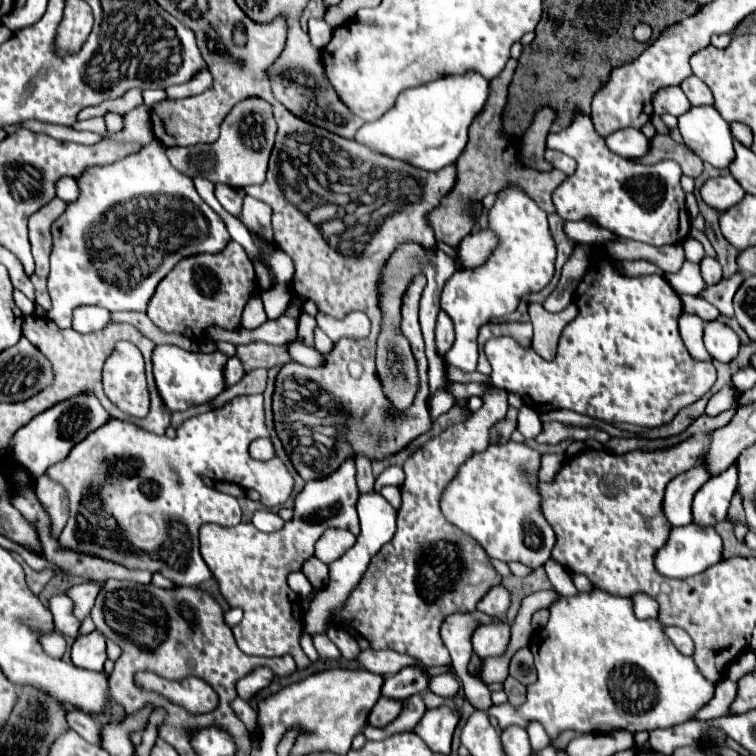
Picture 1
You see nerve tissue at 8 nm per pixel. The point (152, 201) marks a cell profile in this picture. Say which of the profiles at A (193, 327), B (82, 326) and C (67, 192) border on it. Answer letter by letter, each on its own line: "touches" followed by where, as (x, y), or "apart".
A: touches (157, 286)
B: touches (87, 304)
C: touches (76, 188)

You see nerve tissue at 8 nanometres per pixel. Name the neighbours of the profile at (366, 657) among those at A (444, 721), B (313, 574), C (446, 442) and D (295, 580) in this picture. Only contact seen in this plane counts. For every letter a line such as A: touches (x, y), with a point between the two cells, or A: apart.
A: apart
B: apart
C: touches (399, 651)
D: apart

